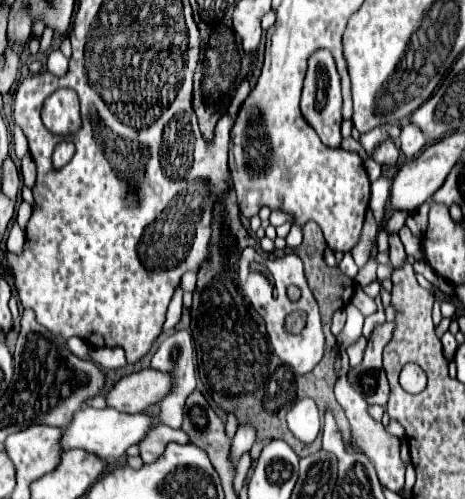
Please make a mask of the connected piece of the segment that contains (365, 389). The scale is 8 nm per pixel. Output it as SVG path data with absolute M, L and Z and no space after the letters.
M386 322L382 326L378 326L372 334L372 338L368 340L368 348L364 354L364 362L350 370L348 378L354 384L354 388L366 398L368 404L378 404L378 406L386 406L388 402L388 378L384 374L384 366L382 366L382 348L392 340L396 322Z

